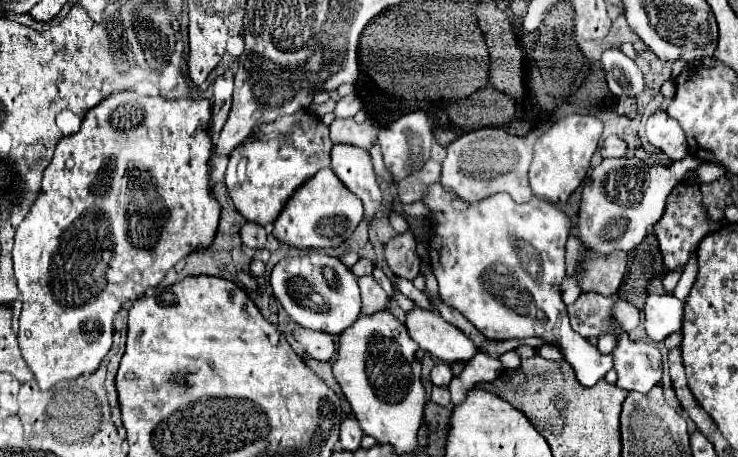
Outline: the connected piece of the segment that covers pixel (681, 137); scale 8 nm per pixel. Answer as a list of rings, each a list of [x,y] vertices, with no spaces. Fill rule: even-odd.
[[[656,111],[646,121],[648,141],[658,147],[670,161],[680,161],[689,154],[686,135],[666,111]]]

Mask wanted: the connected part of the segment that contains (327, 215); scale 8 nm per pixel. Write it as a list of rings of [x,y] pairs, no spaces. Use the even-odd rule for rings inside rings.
[[[328,167],[310,177],[298,193],[294,193],[278,219],[274,221],[274,237],[290,247],[298,249],[328,249],[344,243],[364,217],[362,201],[350,193],[336,173]]]

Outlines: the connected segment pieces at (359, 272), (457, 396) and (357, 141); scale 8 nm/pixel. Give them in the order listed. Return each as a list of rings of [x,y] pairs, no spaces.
[[[362,257],[354,267],[352,267],[352,273],[356,275],[356,277],[362,277],[362,275],[372,275],[372,271],[374,271],[374,263],[370,261],[370,259],[366,259],[366,257]]]
[[[482,355],[480,359],[472,359],[466,363],[462,373],[450,381],[450,393],[452,393],[452,403],[460,403],[464,399],[464,391],[474,387],[480,381],[492,381],[500,373],[500,361],[488,359]]]
[[[334,119],[330,125],[330,139],[332,143],[348,143],[370,151],[378,141],[378,129],[370,121],[356,123],[354,119]]]

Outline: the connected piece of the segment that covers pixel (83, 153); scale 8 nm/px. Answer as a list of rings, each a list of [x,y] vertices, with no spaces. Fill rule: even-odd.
[[[116,93],[102,99],[96,107],[92,107],[84,115],[82,125],[76,133],[66,135],[58,141],[54,157],[44,171],[42,191],[34,201],[26,219],[18,225],[14,235],[14,275],[18,281],[18,289],[22,293],[18,343],[22,357],[32,369],[42,391],[52,389],[60,381],[94,373],[110,351],[112,333],[114,333],[112,319],[120,311],[120,307],[126,301],[140,299],[148,289],[156,287],[178,261],[186,259],[194,251],[204,251],[212,245],[220,219],[220,203],[214,199],[214,193],[210,189],[208,161],[214,149],[212,135],[206,133],[206,125],[210,123],[210,119],[212,119],[212,101],[208,99],[164,99],[164,97],[146,97],[138,93]]]

